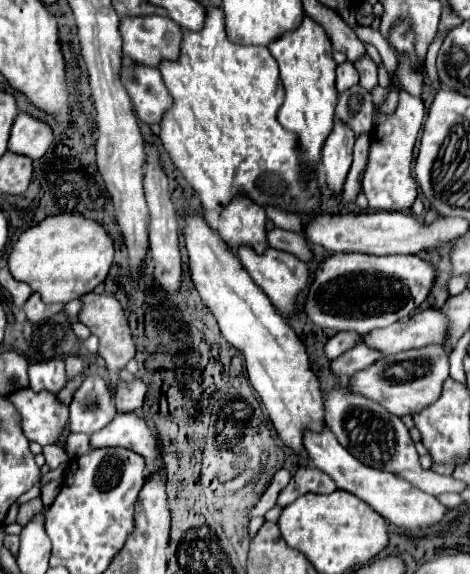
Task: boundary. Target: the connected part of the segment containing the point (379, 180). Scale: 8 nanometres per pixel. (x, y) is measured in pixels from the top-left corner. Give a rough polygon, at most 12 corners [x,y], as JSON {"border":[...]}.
{"border":[[398,88],[374,114],[362,190],[370,210],[408,212],[418,198],[414,142],[424,104]]}

